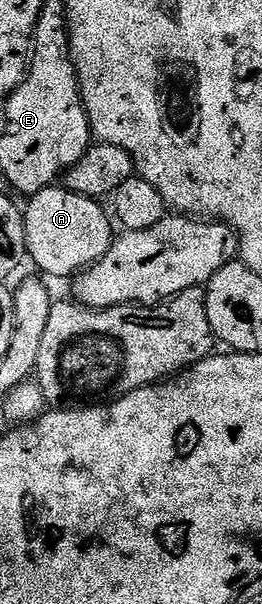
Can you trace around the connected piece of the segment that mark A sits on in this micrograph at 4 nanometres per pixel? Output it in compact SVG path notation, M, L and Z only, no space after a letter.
M53 185L43 187L38 194L31 196L27 203L28 208L25 206L22 211L26 245L28 246L26 255L29 260L33 259L46 274L57 275L60 279L66 278L67 275L75 277L85 267L91 267L92 264L97 263L112 248L114 242L112 227L114 228L114 223L109 212L105 208L104 212L97 200L74 193L63 185Z

